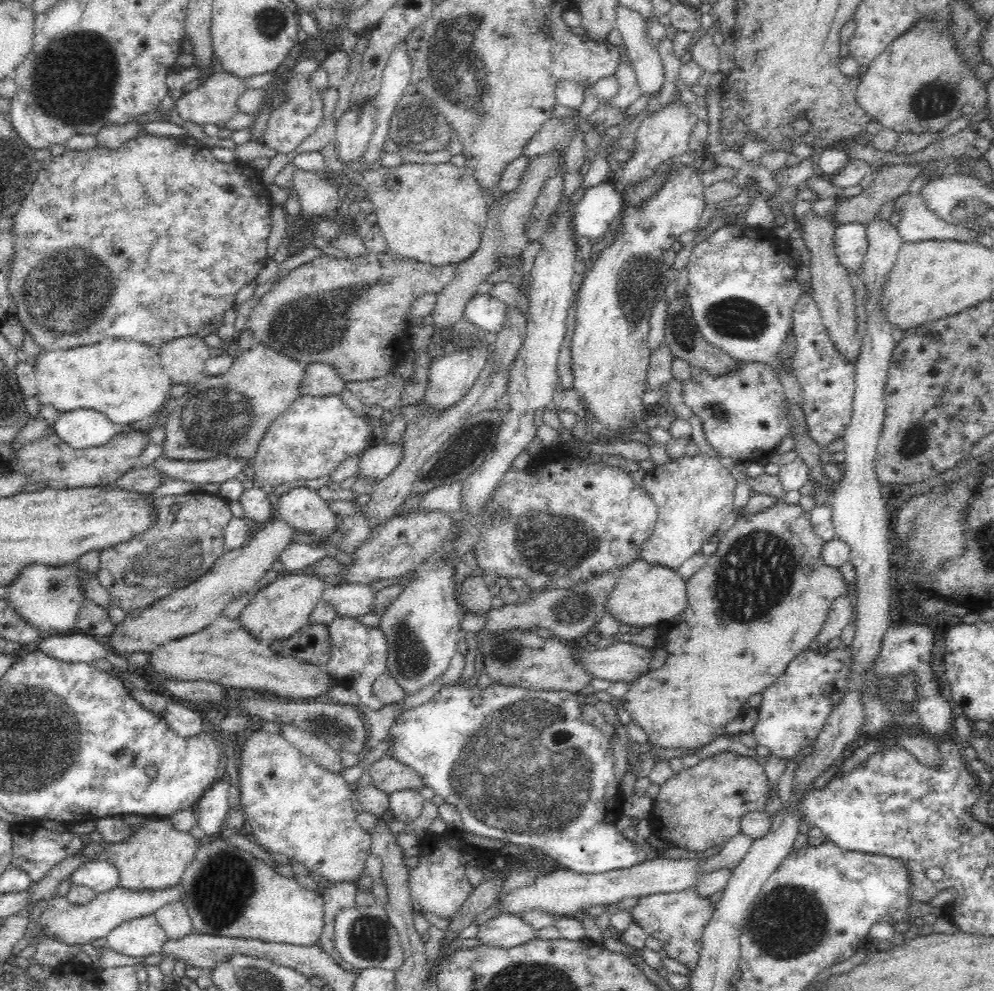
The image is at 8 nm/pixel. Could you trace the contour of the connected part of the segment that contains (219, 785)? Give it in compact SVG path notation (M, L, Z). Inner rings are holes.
M224 778L216 780L195 803L198 805L195 827L204 839L216 838L222 830L222 821L229 810L229 788Z

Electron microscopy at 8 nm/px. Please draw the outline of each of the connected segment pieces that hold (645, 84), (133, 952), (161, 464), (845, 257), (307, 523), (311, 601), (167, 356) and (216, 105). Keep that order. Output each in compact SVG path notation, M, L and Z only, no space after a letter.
M619 4L616 19L615 26L634 64L634 73L642 94L656 96L664 83L664 70L656 44L648 32L648 18Z
M155 914L128 920L116 926L107 939L106 947L111 952L139 958L160 953L168 940Z
M160 454L155 459L152 465L156 467L156 471L161 476L166 476L170 481L180 480L194 483L196 487L209 483L221 484L242 473L242 468L247 464L245 460L230 456L194 462L174 461L164 457L164 454Z
M858 223L838 225L833 244L840 264L849 272L860 272L860 264L868 248L867 228Z
M304 487L292 488L278 497L278 509L275 515L295 526L299 532L314 531L316 536L320 536L322 542L330 539L332 530L334 530L334 522L340 519L329 507L328 501L324 501L316 491Z
M309 567L302 571L282 574L258 592L241 611L239 621L242 628L249 630L256 638L271 644L272 640L282 640L298 632L308 624L313 608L323 598L327 584Z
M184 335L164 342L160 347L162 368L168 372L172 384L184 384L193 381L194 376L205 372L205 362L210 358L210 348L196 335Z
M221 71L208 76L198 88L184 93L175 101L175 107L184 120L190 120L200 126L214 124L218 128L226 128L226 123L239 112L237 100L246 92L246 89L244 79L232 75L230 72Z

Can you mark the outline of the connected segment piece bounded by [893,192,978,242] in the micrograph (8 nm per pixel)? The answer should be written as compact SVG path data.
M921 193L900 194L894 199L894 214L899 214L899 235L903 242L921 240L965 240L977 242L978 232L960 225L948 224L928 209Z

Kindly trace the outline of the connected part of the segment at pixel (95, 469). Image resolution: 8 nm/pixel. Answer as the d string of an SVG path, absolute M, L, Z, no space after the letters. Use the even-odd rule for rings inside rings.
M52 430L42 442L26 446L18 456L18 464L12 462L12 465L8 464L6 468L9 473L28 475L32 484L43 482L50 488L104 487L139 465L139 456L148 442L151 442L148 430L133 430L126 433L120 431L106 446L78 450L65 444L55 430Z

